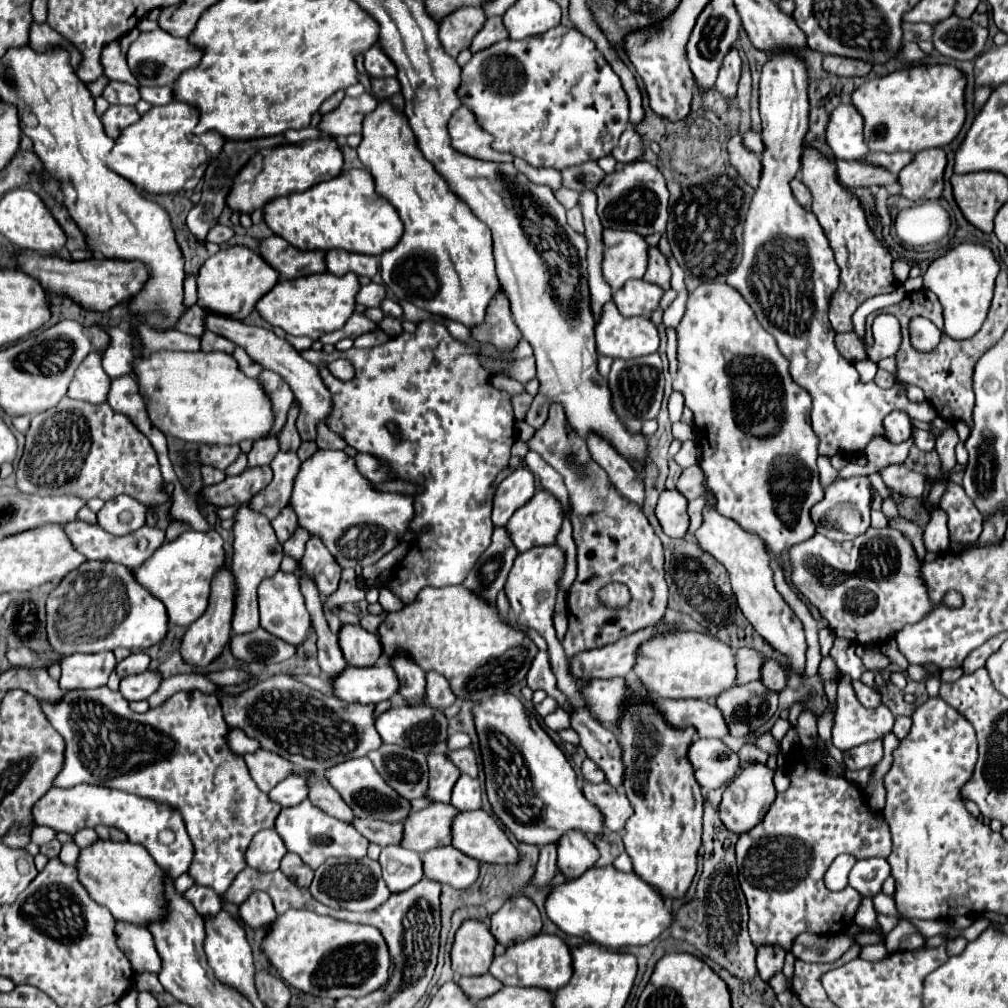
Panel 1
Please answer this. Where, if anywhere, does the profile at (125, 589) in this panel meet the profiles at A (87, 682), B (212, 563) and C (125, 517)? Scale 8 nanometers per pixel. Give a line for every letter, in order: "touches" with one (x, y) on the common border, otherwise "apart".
A: touches (86, 653)
B: touches (152, 595)
C: apart

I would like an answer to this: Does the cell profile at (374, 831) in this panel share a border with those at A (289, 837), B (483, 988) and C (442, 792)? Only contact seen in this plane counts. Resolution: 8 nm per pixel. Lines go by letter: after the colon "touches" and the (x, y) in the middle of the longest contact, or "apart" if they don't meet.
A: touches (360, 833)
B: apart
C: apart

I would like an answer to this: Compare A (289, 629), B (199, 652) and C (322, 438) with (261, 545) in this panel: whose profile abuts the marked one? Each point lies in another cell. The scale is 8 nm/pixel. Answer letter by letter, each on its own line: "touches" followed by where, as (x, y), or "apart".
A: touches (257, 595)
B: touches (233, 600)
C: apart

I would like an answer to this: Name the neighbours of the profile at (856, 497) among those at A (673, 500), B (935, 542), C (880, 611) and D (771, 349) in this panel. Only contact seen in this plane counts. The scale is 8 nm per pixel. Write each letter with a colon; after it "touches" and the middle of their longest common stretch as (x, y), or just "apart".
A: apart
B: apart
C: touches (841, 541)
D: touches (811, 509)

